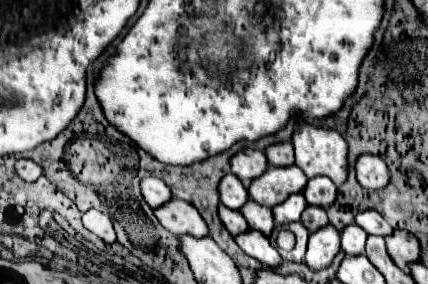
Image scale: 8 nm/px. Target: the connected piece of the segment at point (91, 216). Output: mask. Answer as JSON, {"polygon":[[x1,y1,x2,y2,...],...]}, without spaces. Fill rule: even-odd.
{"polygon":[[95,208,87,210,87,212,83,214,83,226,85,226,89,232,97,234,101,240,105,240,105,242,115,242,113,224,111,224,109,216,105,216,103,212,99,212,99,210,95,210]]}

